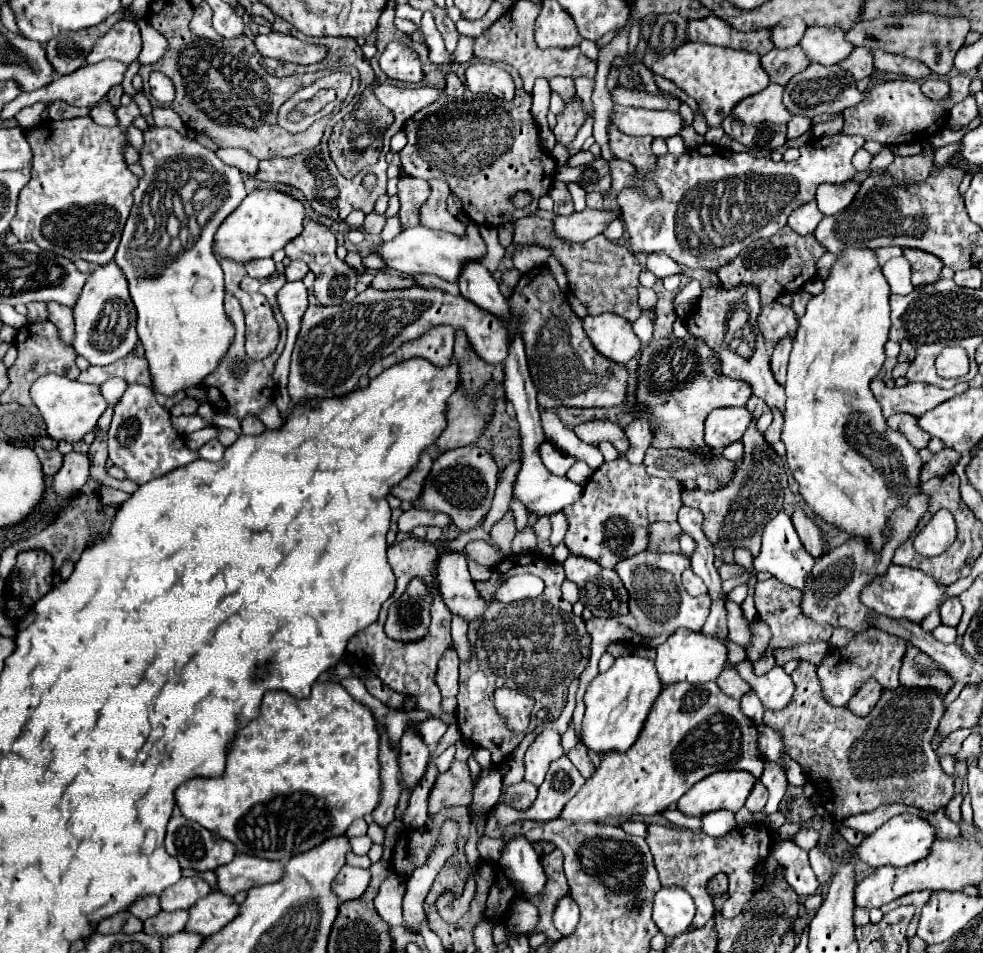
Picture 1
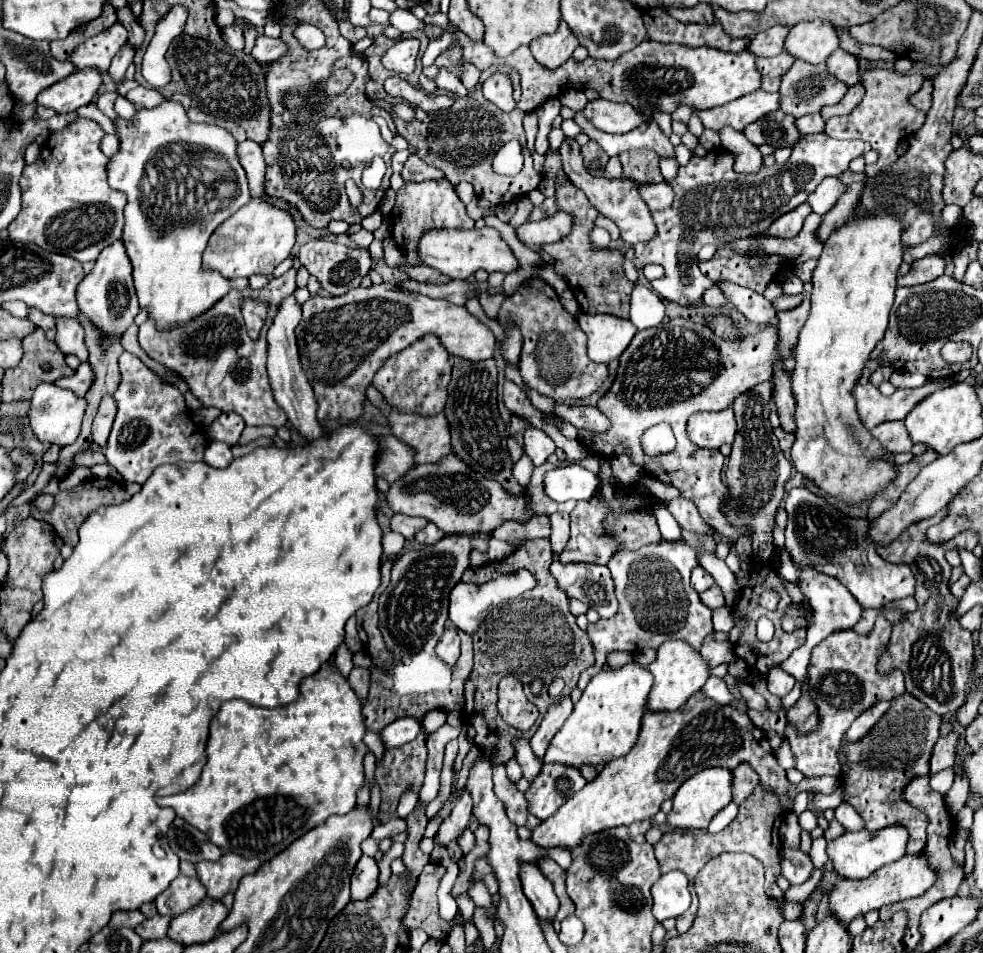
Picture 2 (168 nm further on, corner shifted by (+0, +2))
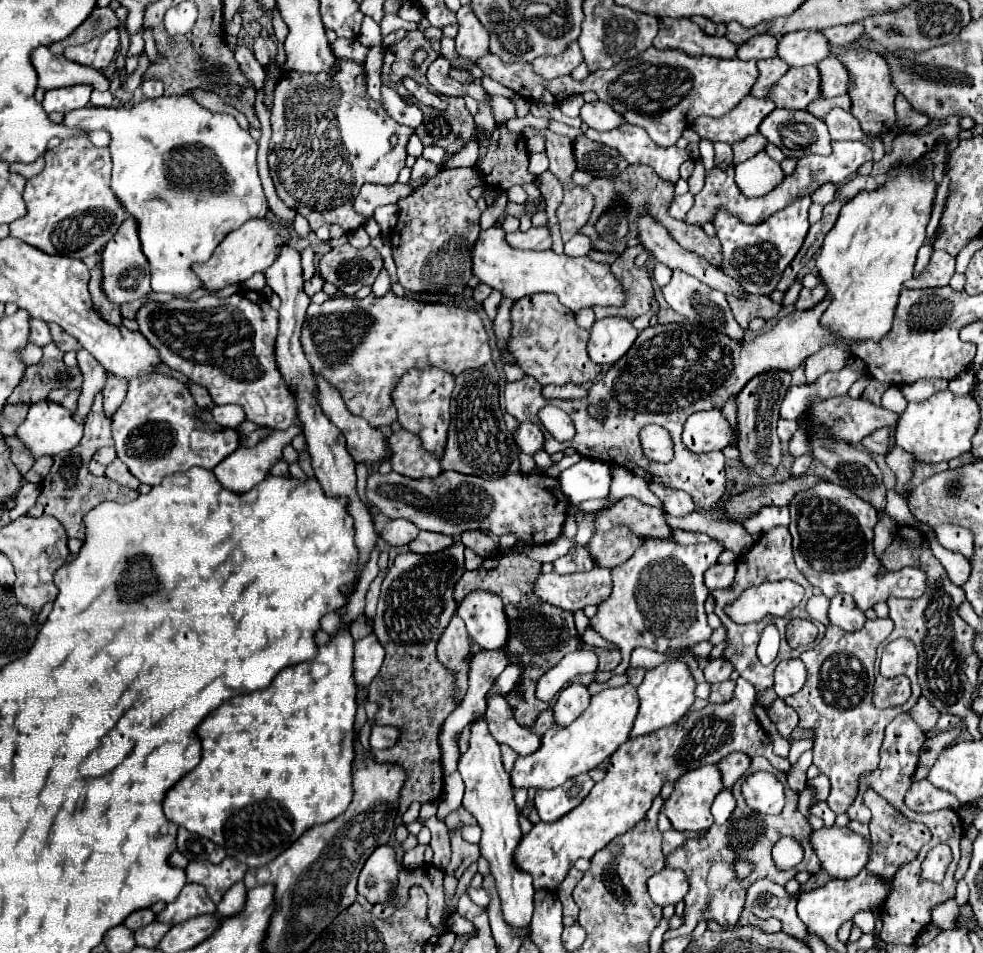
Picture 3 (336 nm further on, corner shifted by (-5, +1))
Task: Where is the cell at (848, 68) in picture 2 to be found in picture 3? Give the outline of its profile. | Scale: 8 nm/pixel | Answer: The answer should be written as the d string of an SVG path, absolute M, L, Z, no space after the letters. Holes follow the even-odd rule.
M829 55L817 67L821 73L821 97L837 97L837 95L847 93L849 73L847 73L845 65L841 65L841 61L837 61L837 57Z

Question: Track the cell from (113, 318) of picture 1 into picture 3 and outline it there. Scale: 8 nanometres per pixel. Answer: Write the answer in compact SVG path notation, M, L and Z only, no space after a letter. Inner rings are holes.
M131 217L125 219L121 229L115 233L115 237L103 249L101 289L103 289L105 297L109 297L109 301L113 301L113 305L117 305L117 307L121 307L125 303L133 303L135 299L141 299L151 291L151 287L149 287L149 263L147 263L147 259L141 251L141 245L139 245L137 223Z

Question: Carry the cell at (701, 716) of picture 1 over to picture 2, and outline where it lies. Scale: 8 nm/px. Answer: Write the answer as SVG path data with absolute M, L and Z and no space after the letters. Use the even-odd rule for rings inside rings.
M696 692L680 712L646 712L634 748L626 756L610 760L596 780L576 792L556 816L534 828L530 840L540 848L572 850L590 834L652 818L660 810L660 804L672 798L680 784L696 772L712 766L732 770L740 762L748 762L758 772L761 783L778 794L782 808L792 806L800 788L788 782L786 770L776 762L766 734L746 714L740 714L732 706L716 704L702 692Z

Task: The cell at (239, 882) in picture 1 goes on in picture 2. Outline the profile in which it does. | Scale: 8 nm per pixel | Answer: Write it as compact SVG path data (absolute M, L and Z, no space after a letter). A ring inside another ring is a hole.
M224 852L216 862L200 862L196 864L196 872L200 882L206 888L206 894L212 900L220 900L228 892L236 892L242 876L252 874L260 868L260 860L246 860L236 856L234 852Z

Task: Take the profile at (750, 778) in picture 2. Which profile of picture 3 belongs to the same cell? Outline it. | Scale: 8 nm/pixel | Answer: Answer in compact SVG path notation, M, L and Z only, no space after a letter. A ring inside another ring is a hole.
M731 753L729 757L725 757L717 767L721 771L723 783L725 787L729 787L729 791L733 789L733 785L749 771L751 765L751 757L745 753Z

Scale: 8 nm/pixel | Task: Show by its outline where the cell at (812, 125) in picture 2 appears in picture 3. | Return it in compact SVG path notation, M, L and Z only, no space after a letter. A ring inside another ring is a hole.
M833 109L823 117L823 121L825 121L833 141L855 141L855 139L863 137L859 121L849 111Z

